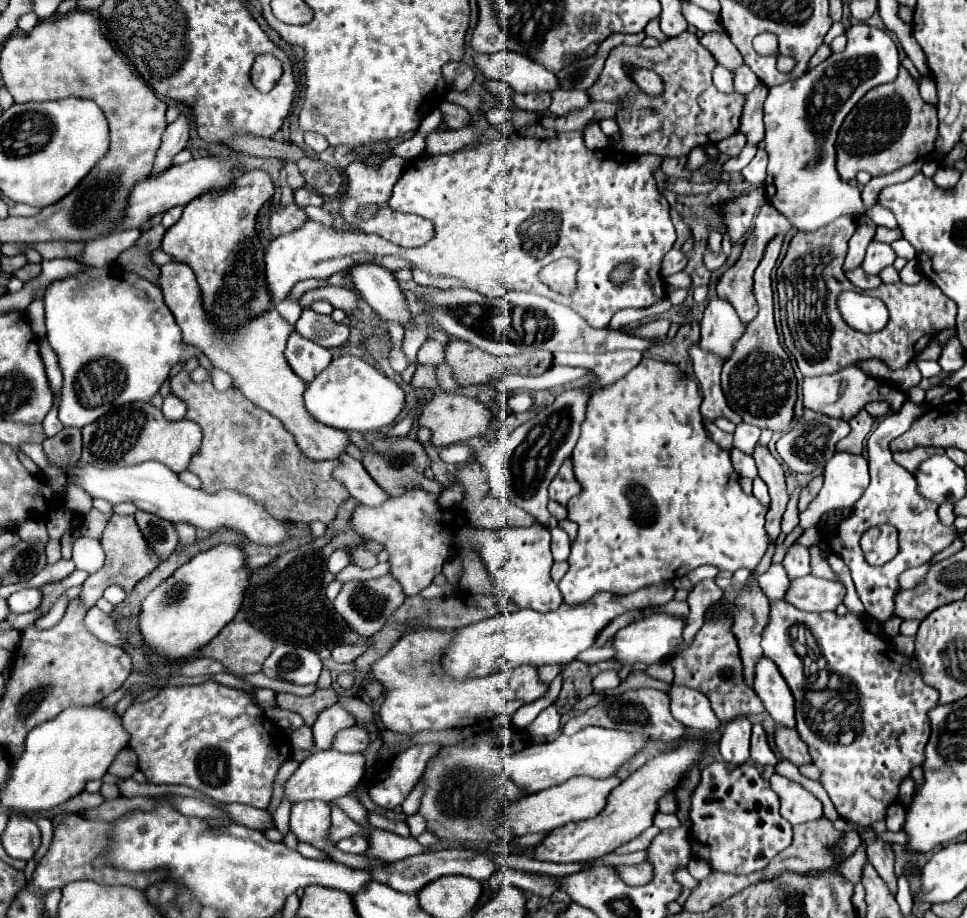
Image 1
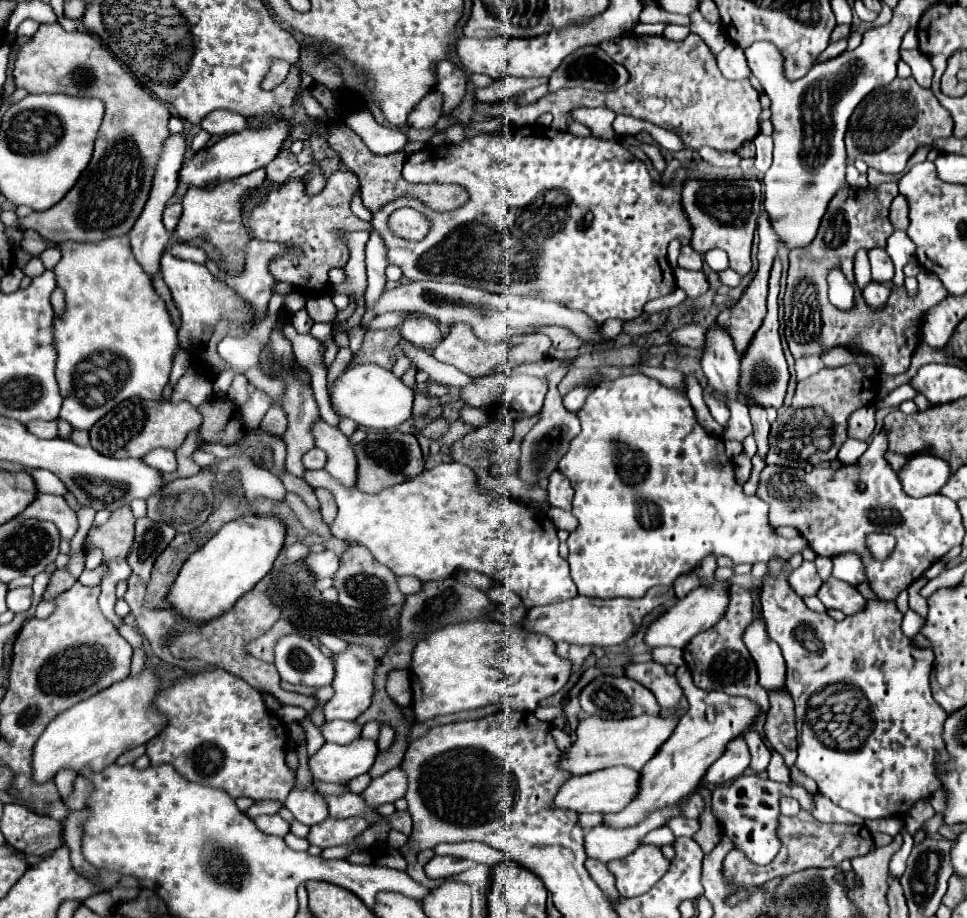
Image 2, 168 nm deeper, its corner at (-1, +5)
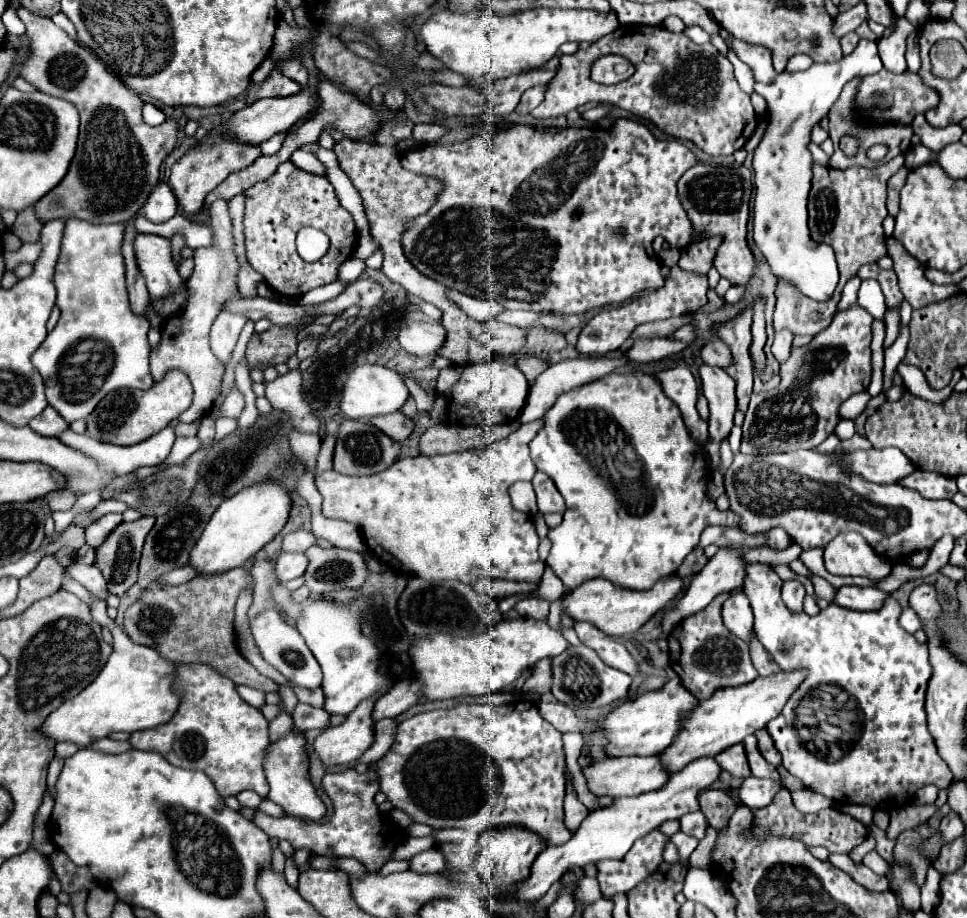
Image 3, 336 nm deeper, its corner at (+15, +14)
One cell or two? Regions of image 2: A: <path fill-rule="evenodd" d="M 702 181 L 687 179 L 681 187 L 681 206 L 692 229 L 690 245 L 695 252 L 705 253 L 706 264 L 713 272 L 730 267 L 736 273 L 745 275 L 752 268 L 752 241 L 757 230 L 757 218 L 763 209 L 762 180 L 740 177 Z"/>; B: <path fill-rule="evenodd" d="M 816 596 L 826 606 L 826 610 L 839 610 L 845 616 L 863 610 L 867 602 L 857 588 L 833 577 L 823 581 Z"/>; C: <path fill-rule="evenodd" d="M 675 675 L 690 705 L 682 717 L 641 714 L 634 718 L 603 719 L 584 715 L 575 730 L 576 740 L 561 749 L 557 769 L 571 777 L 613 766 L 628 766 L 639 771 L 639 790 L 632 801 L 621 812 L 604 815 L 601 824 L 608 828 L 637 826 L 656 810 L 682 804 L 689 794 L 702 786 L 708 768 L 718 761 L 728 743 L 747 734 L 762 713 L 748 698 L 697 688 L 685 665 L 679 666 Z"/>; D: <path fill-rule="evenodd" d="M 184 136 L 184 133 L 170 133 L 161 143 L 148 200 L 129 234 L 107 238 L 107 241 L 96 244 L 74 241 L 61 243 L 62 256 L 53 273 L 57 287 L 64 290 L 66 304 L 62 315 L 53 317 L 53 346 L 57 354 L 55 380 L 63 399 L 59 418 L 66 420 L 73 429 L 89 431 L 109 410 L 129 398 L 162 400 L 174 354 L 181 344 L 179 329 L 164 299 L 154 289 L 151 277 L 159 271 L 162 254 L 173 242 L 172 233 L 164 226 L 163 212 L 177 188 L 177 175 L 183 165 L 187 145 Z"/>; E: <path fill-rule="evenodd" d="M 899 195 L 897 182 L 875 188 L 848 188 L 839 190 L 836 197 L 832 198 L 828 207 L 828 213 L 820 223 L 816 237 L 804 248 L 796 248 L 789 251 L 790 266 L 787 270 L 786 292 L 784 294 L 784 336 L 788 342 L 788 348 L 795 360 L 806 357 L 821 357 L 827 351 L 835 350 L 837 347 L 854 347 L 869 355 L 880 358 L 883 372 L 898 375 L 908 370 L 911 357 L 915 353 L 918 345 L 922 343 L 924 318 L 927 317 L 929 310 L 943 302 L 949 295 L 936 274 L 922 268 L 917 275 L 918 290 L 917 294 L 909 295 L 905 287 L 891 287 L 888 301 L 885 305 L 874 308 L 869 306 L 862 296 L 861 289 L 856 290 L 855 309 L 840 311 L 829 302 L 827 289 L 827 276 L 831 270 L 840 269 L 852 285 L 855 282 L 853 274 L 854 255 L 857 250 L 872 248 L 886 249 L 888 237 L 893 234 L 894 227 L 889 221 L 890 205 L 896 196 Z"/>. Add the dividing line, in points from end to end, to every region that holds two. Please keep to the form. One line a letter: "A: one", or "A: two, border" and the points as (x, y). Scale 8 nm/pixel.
A: two, border (705, 253), (713, 247), (720, 248), (726, 254), (729, 266)
B: one
C: two, border (678, 718), (667, 740), (639, 771)
D: two, border (127, 234), (131, 253), (141, 267), (151, 276)
E: one

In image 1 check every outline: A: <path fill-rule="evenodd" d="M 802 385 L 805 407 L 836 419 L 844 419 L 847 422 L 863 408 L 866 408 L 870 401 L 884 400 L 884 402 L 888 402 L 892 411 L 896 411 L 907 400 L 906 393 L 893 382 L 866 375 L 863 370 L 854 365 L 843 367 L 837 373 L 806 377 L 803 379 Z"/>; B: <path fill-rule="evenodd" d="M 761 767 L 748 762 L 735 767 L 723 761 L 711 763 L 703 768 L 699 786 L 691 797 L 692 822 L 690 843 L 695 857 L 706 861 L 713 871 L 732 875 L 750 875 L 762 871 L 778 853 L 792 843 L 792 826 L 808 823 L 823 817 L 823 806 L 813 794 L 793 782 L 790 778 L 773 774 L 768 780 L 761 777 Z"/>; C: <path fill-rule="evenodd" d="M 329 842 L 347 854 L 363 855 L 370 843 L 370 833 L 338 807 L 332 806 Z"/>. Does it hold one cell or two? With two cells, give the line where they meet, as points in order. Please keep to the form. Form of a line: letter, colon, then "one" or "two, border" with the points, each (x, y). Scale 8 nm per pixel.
A: one
B: two, border (769, 780), (770, 786), (778, 796), (779, 813), (792, 825)
C: two, border (368, 843), (361, 836), (353, 835), (345, 838), (342, 837), (336, 845)

